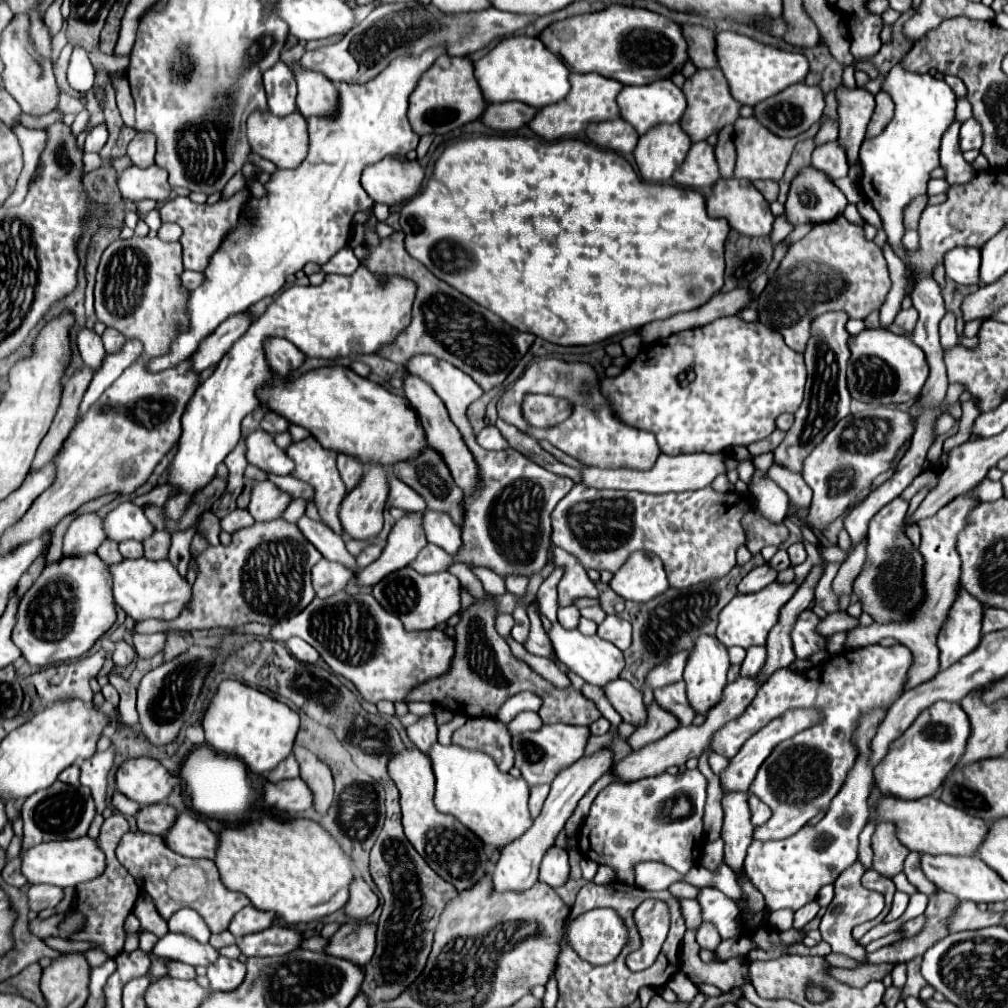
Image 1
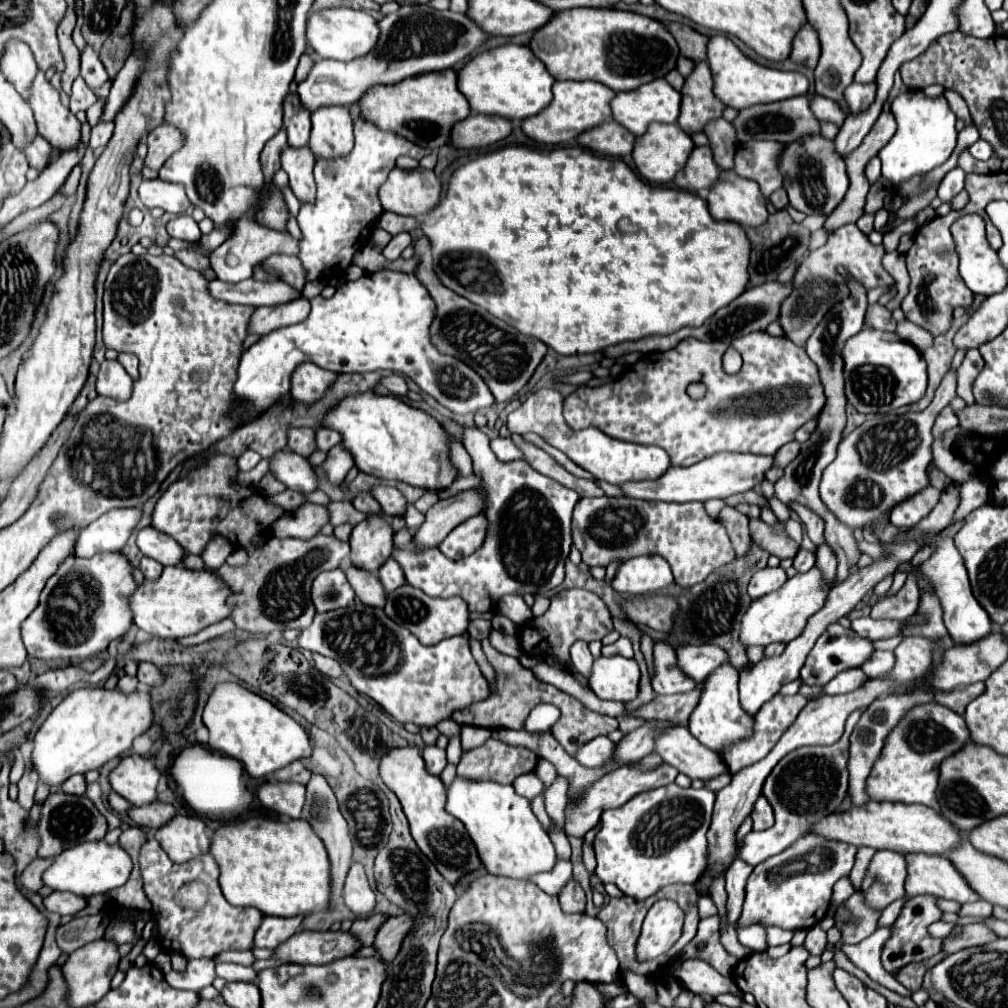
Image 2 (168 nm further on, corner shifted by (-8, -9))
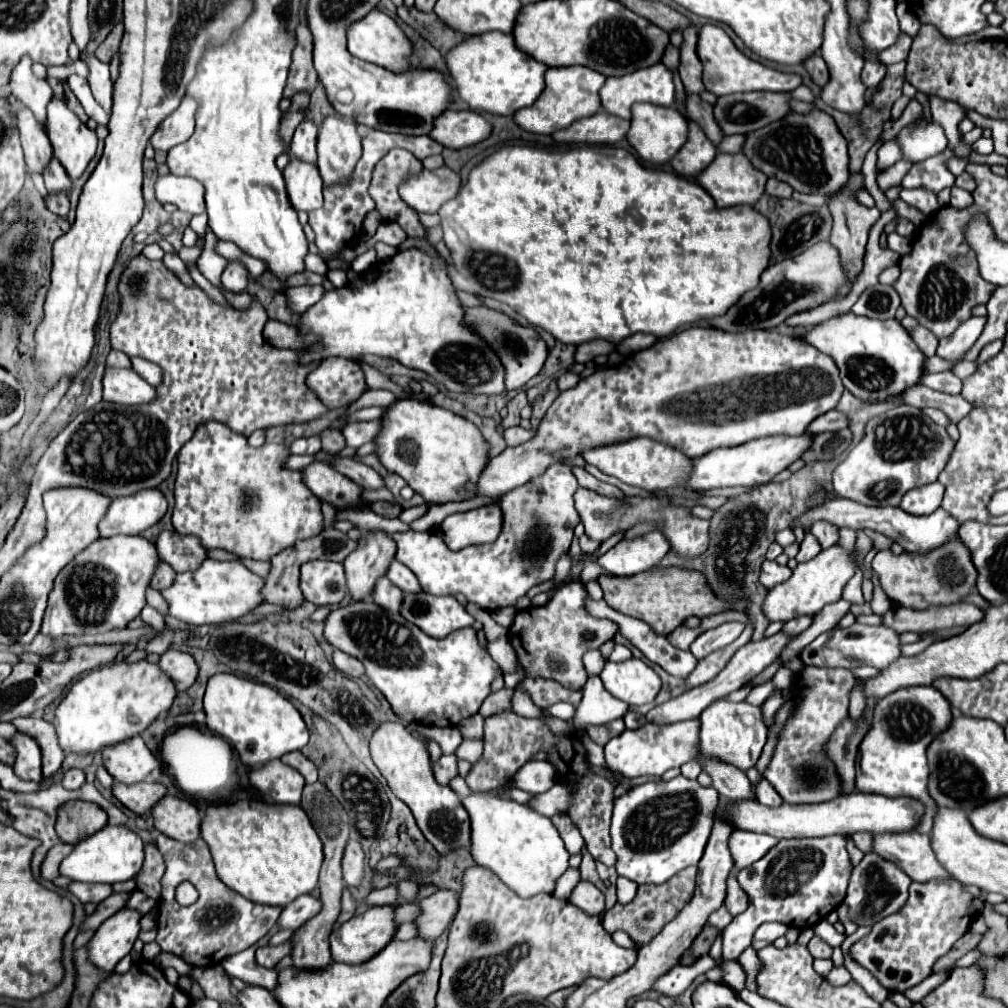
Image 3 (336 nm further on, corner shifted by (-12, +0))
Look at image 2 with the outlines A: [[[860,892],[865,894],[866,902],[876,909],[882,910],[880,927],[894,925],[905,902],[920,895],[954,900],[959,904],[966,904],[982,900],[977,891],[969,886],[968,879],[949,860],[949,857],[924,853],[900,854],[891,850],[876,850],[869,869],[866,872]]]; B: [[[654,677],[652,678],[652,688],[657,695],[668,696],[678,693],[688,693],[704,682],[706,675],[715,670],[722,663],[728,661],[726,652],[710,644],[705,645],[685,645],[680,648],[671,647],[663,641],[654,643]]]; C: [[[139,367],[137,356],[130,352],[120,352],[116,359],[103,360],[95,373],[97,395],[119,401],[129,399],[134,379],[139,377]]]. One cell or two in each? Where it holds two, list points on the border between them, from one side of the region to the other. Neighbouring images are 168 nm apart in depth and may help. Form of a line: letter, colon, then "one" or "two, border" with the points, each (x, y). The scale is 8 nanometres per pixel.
A: two, border (905, 855), (906, 878), (903, 885), (904, 893), (889, 903), (882, 911)
B: two, border (676, 648), (675, 655), (678, 667), (697, 685)
C: two, border (115, 359), (124, 369), (133, 379)

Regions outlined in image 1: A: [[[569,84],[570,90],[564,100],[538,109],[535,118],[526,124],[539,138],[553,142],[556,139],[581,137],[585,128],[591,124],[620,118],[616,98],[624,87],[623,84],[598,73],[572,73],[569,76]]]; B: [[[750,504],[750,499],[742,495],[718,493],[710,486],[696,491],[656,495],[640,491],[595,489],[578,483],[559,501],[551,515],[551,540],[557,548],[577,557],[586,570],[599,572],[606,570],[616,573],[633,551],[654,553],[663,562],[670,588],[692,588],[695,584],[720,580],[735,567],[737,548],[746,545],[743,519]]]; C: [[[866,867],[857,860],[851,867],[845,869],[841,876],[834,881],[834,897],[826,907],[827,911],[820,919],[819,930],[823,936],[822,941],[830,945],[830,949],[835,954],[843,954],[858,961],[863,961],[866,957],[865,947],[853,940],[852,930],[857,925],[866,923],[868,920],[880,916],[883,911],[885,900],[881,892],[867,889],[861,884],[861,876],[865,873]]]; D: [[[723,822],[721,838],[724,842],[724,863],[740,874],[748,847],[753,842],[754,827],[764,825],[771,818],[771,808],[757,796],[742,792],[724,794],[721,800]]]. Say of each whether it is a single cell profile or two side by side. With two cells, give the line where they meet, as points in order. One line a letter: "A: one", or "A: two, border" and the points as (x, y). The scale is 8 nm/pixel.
A: one
B: one
C: one
D: two, border (748, 794), (746, 801), (749, 810), (749, 821), (754, 826)

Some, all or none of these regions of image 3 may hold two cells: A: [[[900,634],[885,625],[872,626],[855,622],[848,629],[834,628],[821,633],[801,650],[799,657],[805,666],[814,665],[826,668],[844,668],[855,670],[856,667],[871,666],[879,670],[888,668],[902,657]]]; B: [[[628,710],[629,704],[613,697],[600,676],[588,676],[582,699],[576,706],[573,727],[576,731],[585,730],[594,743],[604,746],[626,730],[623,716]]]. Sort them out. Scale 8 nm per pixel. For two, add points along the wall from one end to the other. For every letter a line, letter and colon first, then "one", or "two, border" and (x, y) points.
A: one
B: two, border (622, 718), (616, 718), (607, 724), (590, 725), (585, 730)

